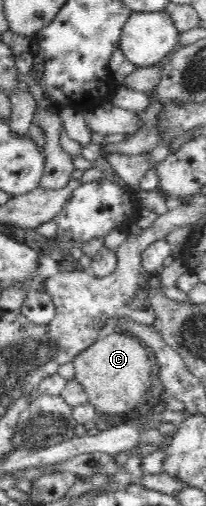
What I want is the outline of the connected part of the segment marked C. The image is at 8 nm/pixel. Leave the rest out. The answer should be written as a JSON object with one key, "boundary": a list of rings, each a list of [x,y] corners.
{"boundary":[[[114,332],[103,334],[90,348],[74,357],[75,380],[84,386],[89,403],[108,416],[122,415],[143,401],[152,385],[152,363],[140,339]]]}

